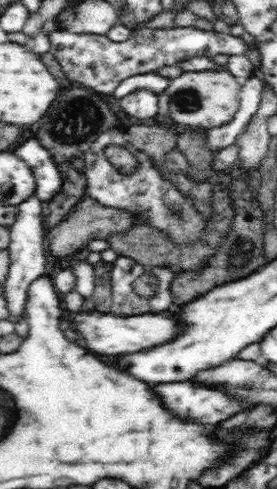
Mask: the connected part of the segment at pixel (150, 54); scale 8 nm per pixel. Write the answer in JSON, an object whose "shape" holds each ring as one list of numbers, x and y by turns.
{"shape":[[192,26,174,29,136,29,127,41,117,43,107,35,97,33,78,33,63,30,50,31,50,53,58,60,63,73,86,87,110,96,119,83,132,75,158,71,166,65,176,65,182,58,206,56,225,53,243,55,257,59,256,49,250,50,243,39,215,30,206,31]]}

